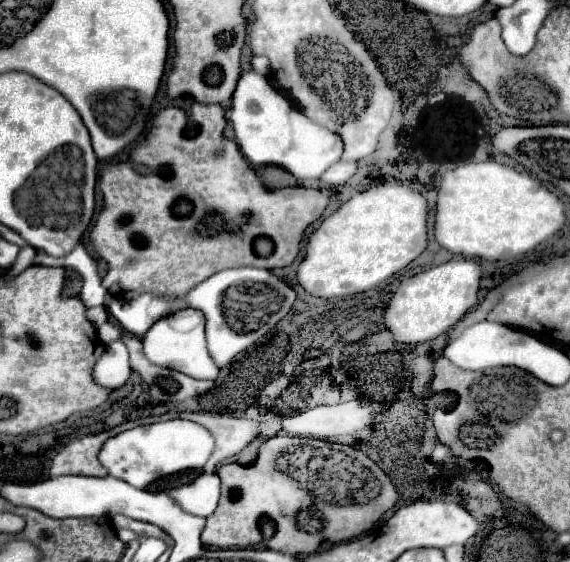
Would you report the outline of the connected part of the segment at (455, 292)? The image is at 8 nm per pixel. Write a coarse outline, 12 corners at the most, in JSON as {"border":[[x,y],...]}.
{"border":[[450,260],[400,282],[384,312],[398,344],[448,332],[478,304],[480,266]]}

